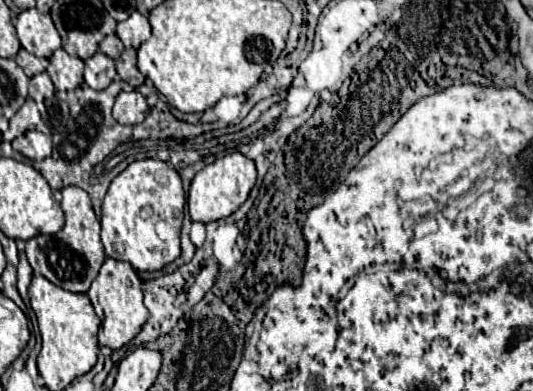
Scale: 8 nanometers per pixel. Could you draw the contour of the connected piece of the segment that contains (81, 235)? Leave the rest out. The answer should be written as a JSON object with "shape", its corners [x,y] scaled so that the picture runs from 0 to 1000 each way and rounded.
{"shape":[[[129,473],[114,483],[114,499],[118,499],[114,535],[122,545],[118,586],[99,601],[69,601],[54,611],[47,647],[66,698],[81,703],[84,714],[111,729],[114,739],[126,739],[137,749],[163,749],[197,668],[197,637],[189,621],[189,575],[174,545],[163,488],[156,488],[152,478]]]}

